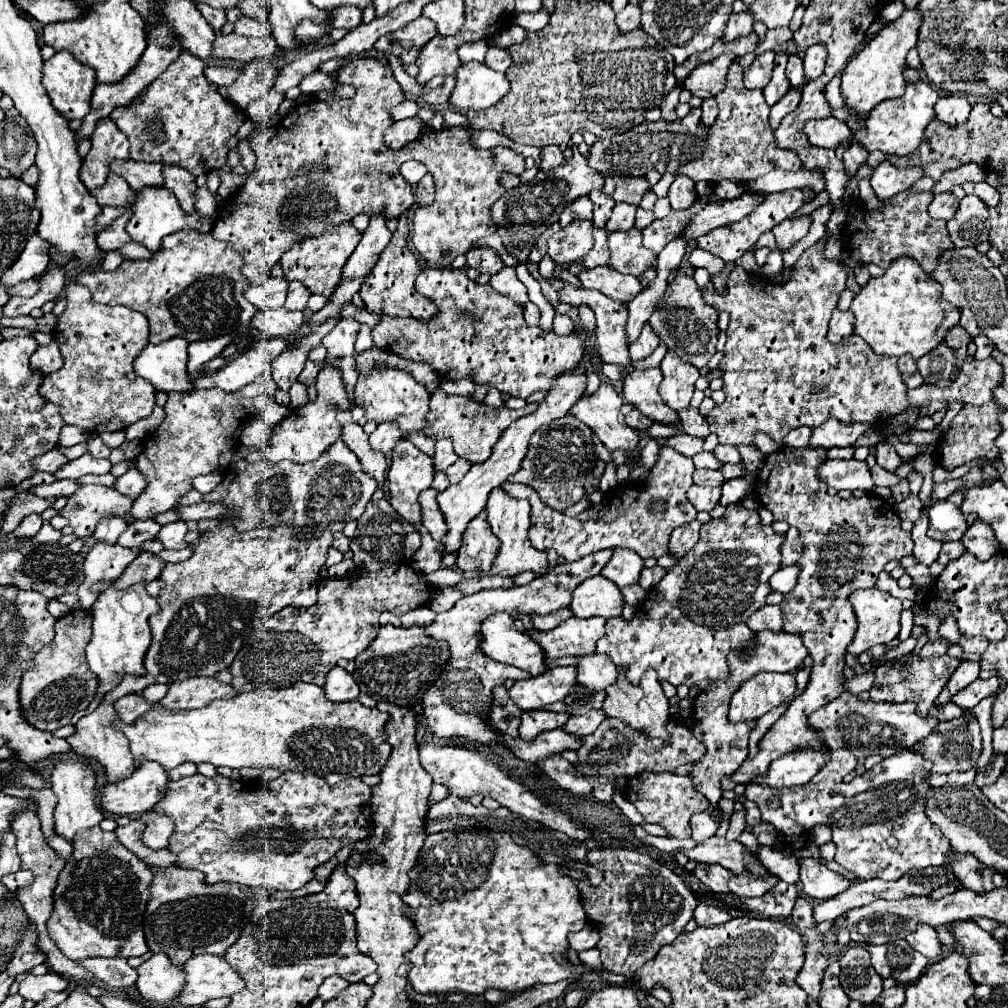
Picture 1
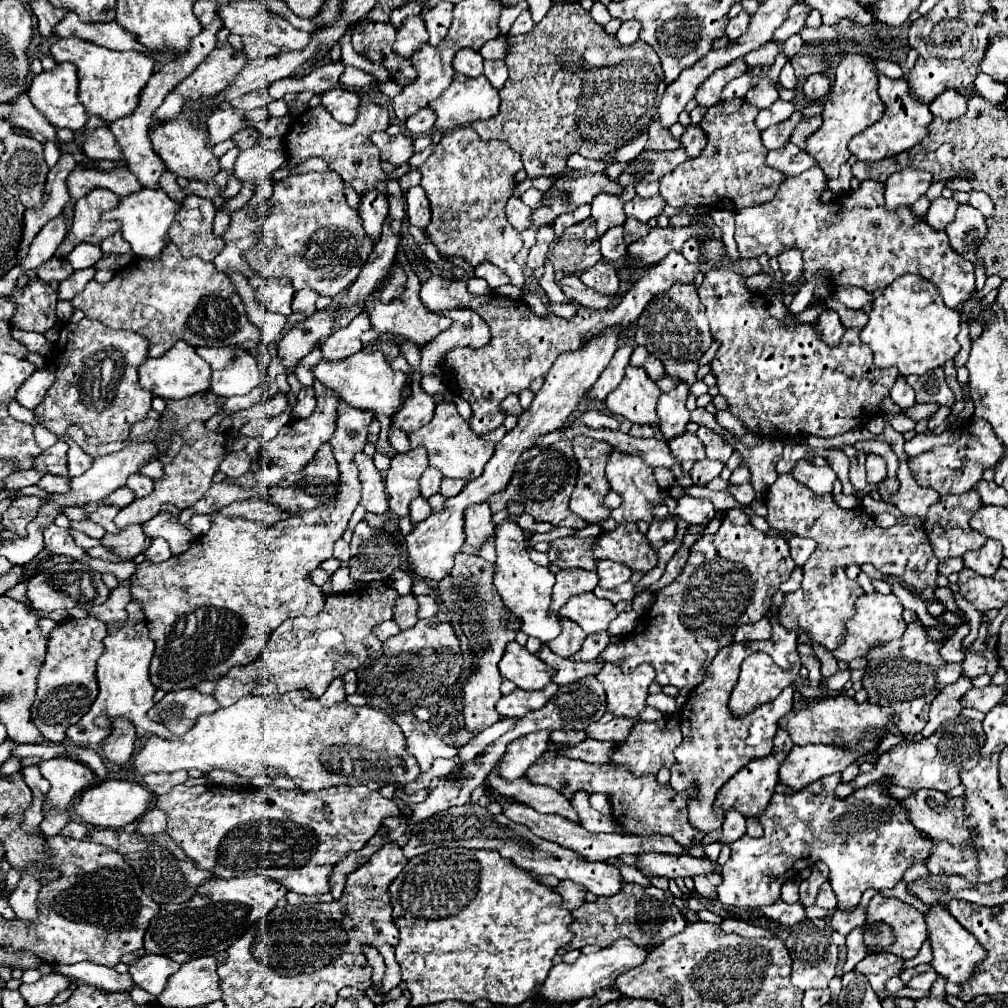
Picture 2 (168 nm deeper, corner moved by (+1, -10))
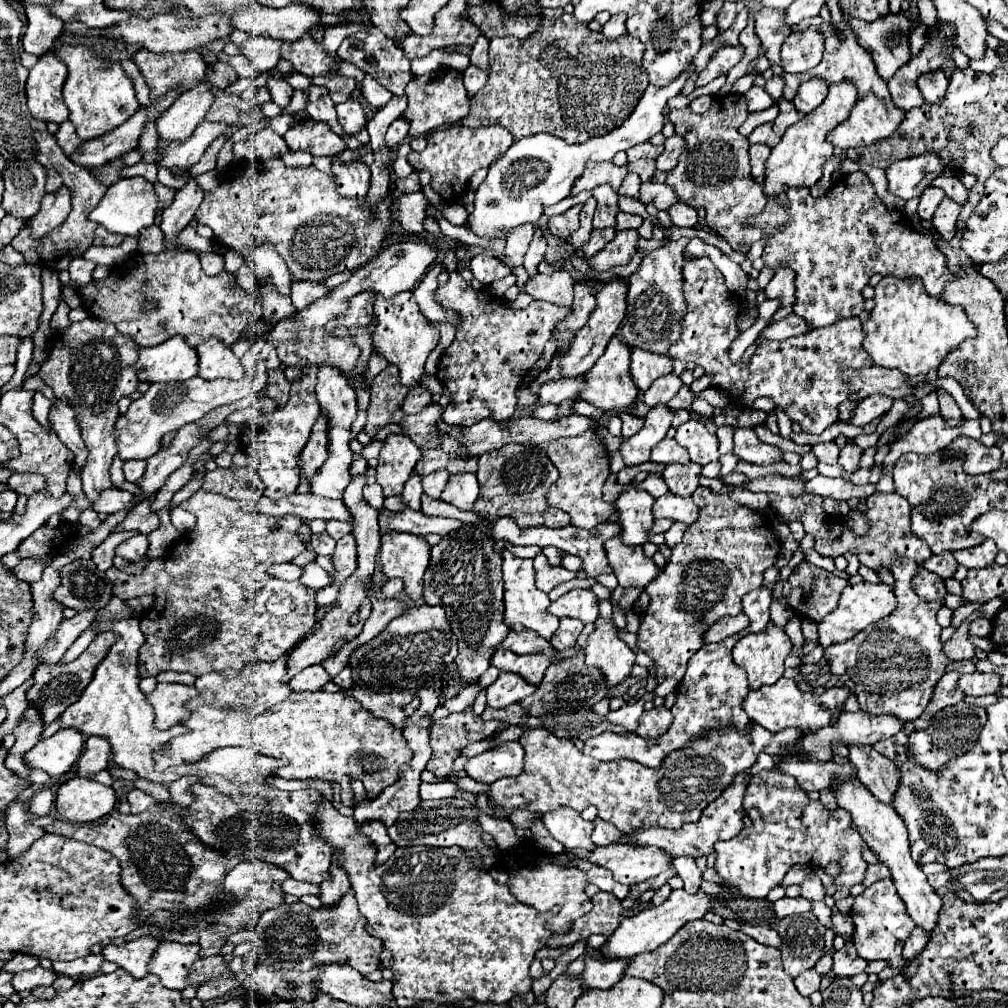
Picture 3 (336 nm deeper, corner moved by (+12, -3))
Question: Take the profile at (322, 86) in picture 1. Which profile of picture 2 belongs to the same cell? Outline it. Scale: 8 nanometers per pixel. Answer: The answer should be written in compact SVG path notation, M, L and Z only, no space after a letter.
M337 87L337 89L329 89L321 93L321 105L325 105L325 109L329 109L329 113L337 121L353 123L359 109L359 97L353 91Z

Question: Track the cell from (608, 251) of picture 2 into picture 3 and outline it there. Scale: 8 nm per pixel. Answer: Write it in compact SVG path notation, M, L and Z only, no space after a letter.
M602 228L602 230L592 230L592 234L590 234L590 242L588 242L588 246L584 246L580 252L586 256L586 258L590 258L590 256L594 256L594 254L598 254L598 250L602 250L602 246L604 244L608 244L612 238L614 238L614 228Z

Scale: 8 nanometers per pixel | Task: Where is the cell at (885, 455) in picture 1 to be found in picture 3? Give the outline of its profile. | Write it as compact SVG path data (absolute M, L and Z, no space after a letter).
M848 442L842 450L840 450L840 456L838 456L838 464L846 470L846 472L856 472L858 470L858 460L862 456L862 450L854 444L854 442Z

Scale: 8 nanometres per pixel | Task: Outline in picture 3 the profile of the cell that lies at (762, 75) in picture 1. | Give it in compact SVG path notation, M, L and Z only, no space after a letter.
M752 86L746 92L746 102L748 102L748 112L760 112L760 110L766 110L774 104L770 94L766 94L766 90L758 88L758 86Z

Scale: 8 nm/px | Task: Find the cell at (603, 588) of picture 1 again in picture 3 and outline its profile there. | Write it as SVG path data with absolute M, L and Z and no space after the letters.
M570 590L550 604L550 614L558 618L578 618L592 624L598 618L598 598L592 590Z

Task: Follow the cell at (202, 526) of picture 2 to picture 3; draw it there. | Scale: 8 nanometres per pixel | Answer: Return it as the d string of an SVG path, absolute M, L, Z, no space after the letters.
M176 506L170 514L172 514L172 524L176 526L178 532L188 532L188 530L192 530L196 526L196 516L182 510L180 506Z

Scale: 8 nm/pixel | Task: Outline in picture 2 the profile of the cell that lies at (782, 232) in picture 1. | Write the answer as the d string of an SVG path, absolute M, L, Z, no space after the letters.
M785 249L779 257L779 267L783 271L783 283L791 285L801 277L803 265L801 265L801 249Z

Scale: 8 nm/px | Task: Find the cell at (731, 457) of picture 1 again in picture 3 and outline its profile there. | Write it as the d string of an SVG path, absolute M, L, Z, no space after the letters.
M694 462L688 464L688 466L670 464L670 466L666 466L660 472L660 476L664 478L670 494L678 494L682 498L688 498L698 488L698 474L700 474L700 470L702 470L702 466L698 466Z

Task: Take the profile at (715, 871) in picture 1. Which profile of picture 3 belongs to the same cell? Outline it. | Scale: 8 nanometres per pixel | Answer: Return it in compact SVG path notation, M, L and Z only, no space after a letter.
M680 856L680 858L674 858L674 868L678 872L678 876L684 880L684 890L694 894L700 890L700 884L702 884L702 872L698 870L694 858L686 858L686 856Z

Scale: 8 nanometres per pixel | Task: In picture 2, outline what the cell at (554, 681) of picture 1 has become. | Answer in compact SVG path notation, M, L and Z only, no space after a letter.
M549 683L545 689L539 691L523 691L523 689L515 689L509 695L503 695L497 703L497 711L503 717L523 717L529 711L541 709L555 693L557 693L557 683Z

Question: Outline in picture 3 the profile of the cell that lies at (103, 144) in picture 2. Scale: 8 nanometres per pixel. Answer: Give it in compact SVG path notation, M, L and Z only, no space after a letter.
M62 122L54 136L56 136L56 142L64 150L66 156L76 152L76 148L82 144L82 140L76 136L76 130L74 130L74 126L70 122Z

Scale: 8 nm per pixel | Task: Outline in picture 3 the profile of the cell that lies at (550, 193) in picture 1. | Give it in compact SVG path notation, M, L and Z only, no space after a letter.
M588 164L584 174L576 180L576 184L572 188L572 194L578 194L582 190L592 190L594 186L600 186L600 184L610 184L614 190L618 190L622 180L624 180L624 176L626 176L626 166Z

